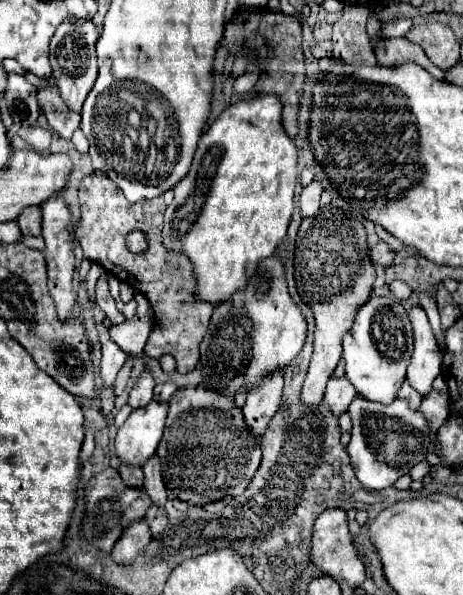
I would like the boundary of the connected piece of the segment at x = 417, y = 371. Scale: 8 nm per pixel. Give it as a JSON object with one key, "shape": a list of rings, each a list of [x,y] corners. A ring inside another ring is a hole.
{"shape":[[[414,305],[410,309],[410,323],[414,335],[414,351],[406,377],[420,395],[426,395],[432,389],[432,381],[442,371],[442,357],[426,311],[420,305]]]}

